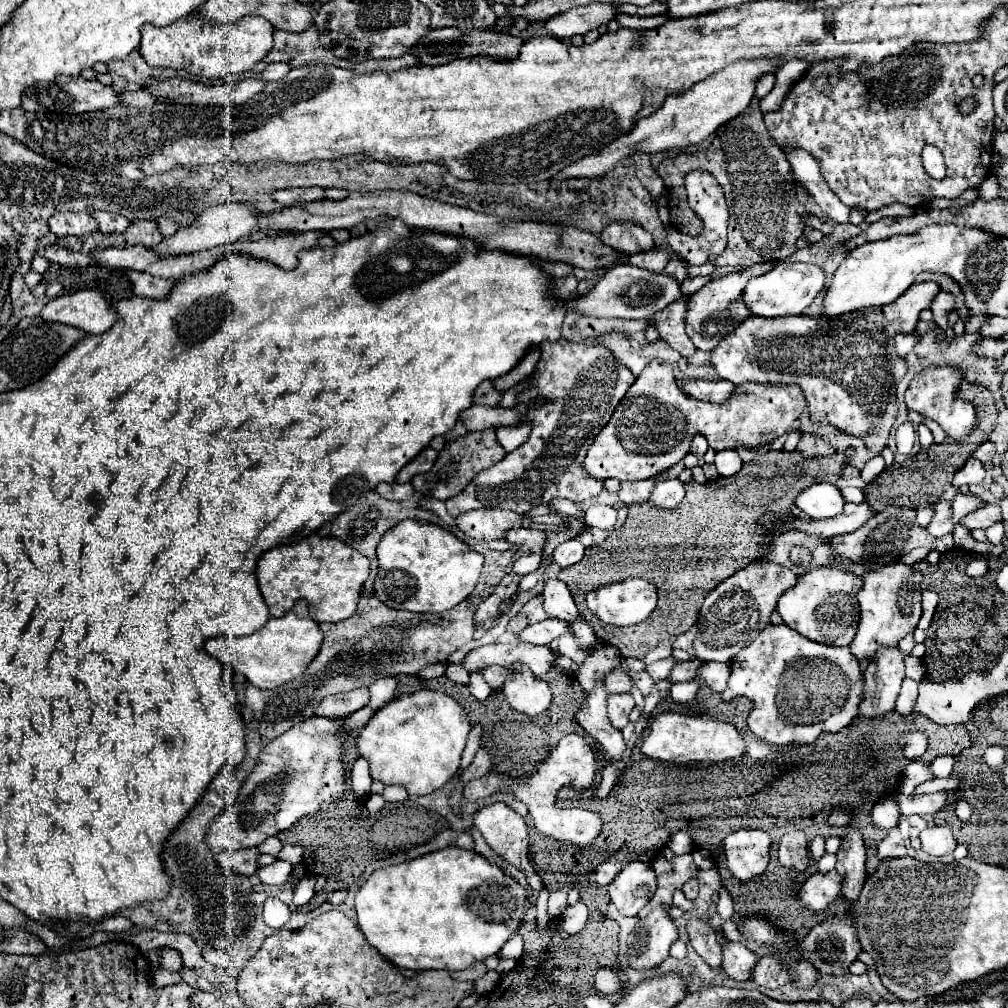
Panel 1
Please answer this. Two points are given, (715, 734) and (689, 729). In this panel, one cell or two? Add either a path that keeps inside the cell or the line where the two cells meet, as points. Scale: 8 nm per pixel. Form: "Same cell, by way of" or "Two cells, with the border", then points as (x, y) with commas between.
Same cell, by way of (701, 736)

